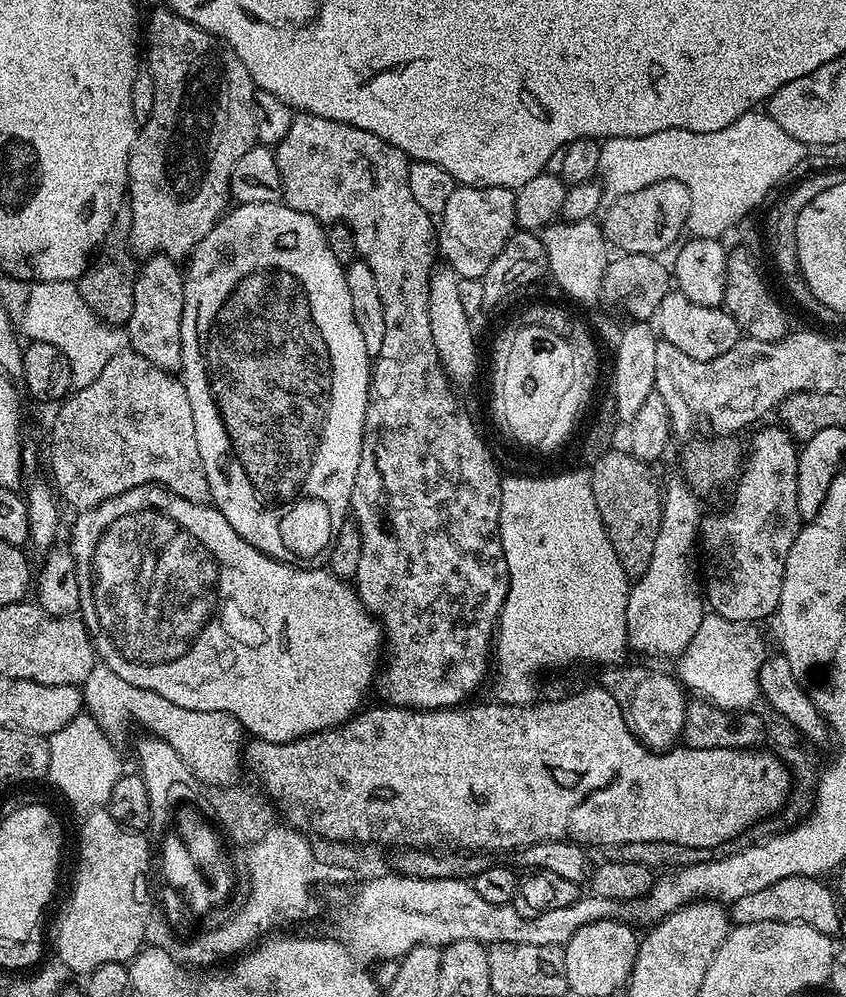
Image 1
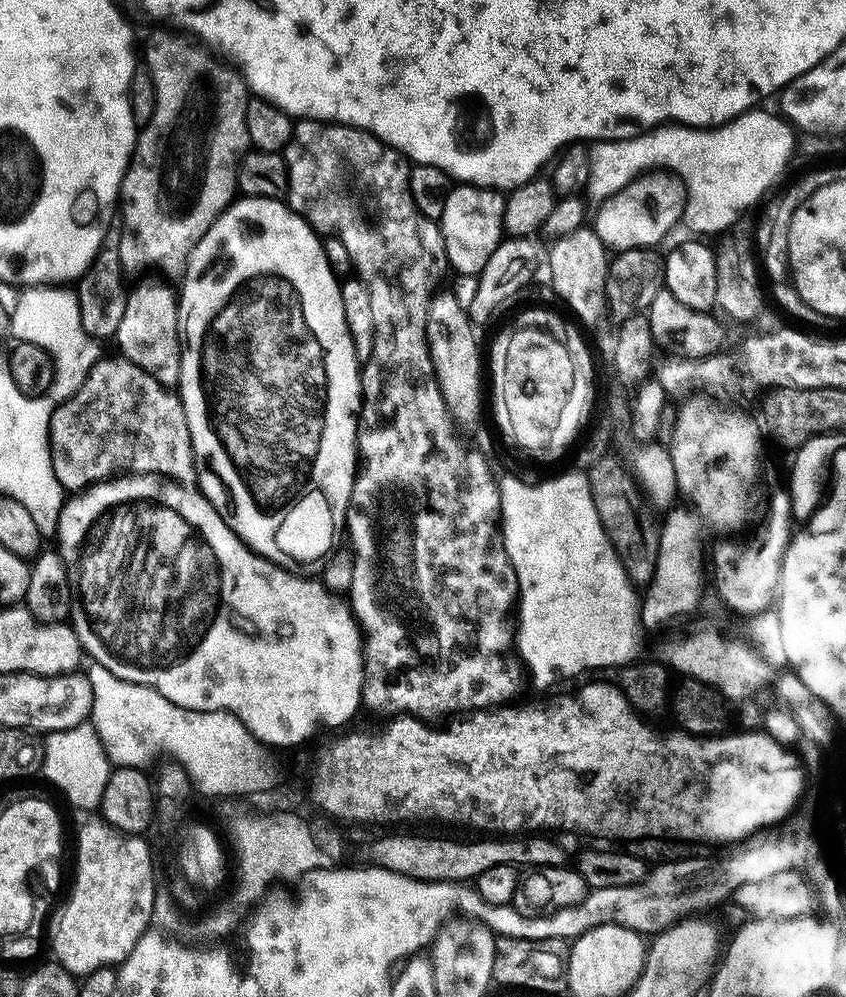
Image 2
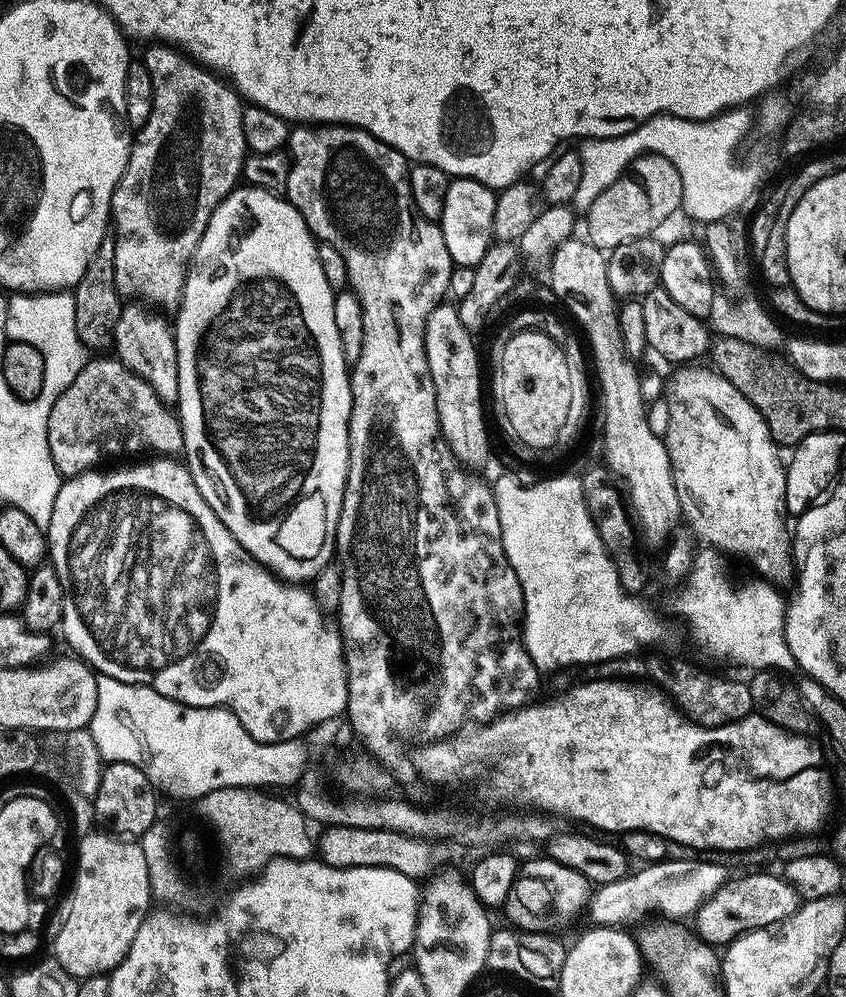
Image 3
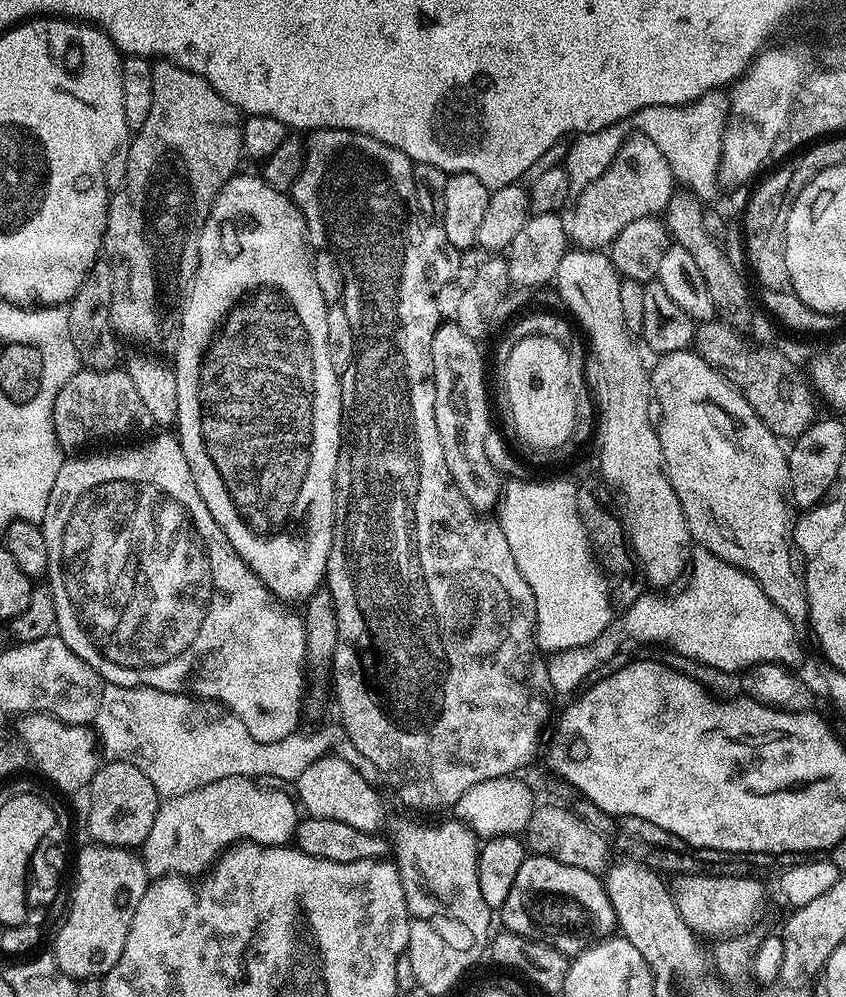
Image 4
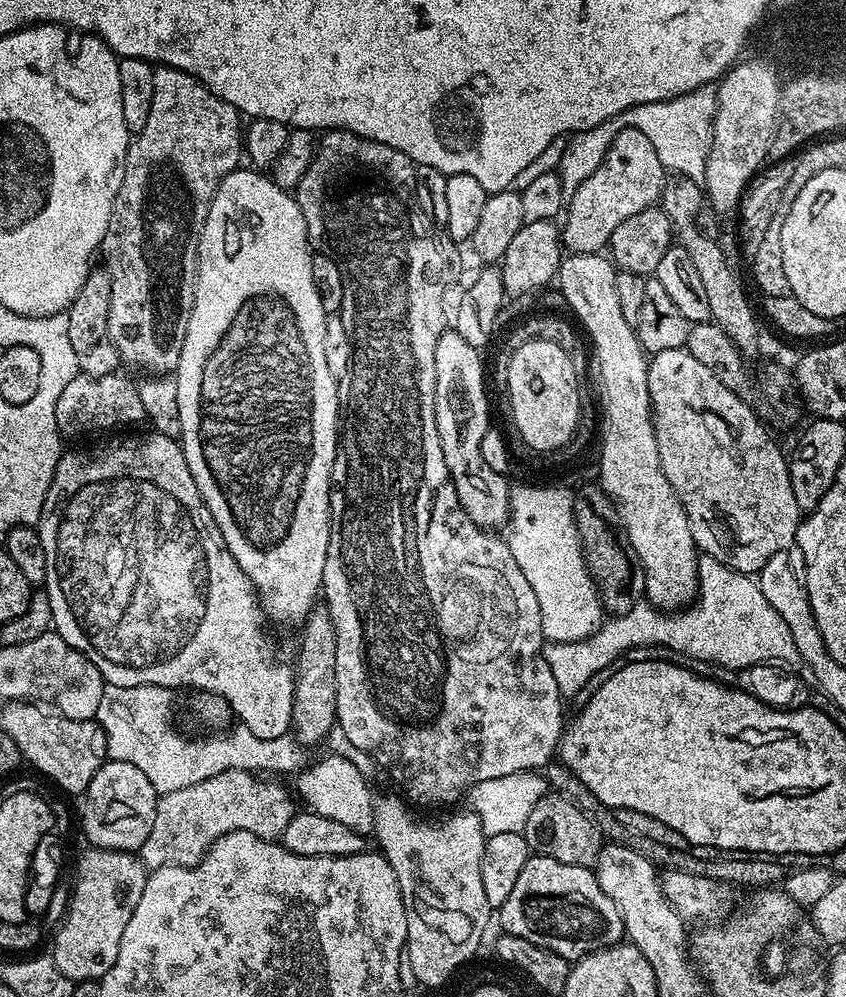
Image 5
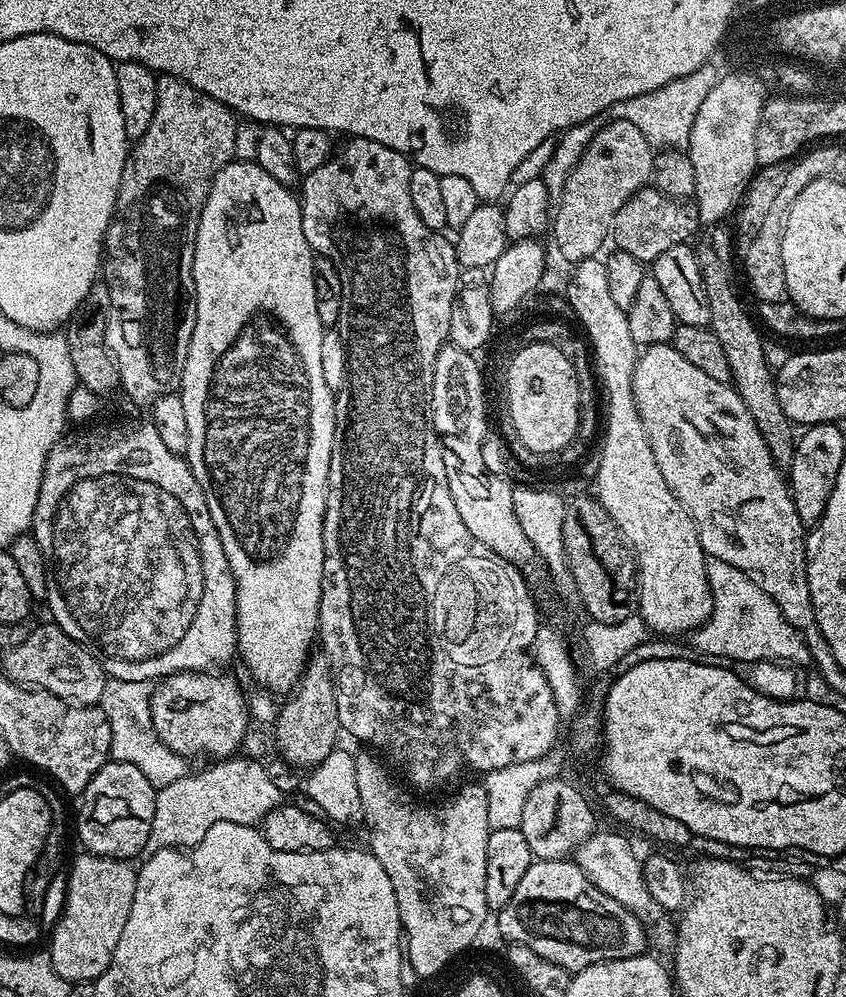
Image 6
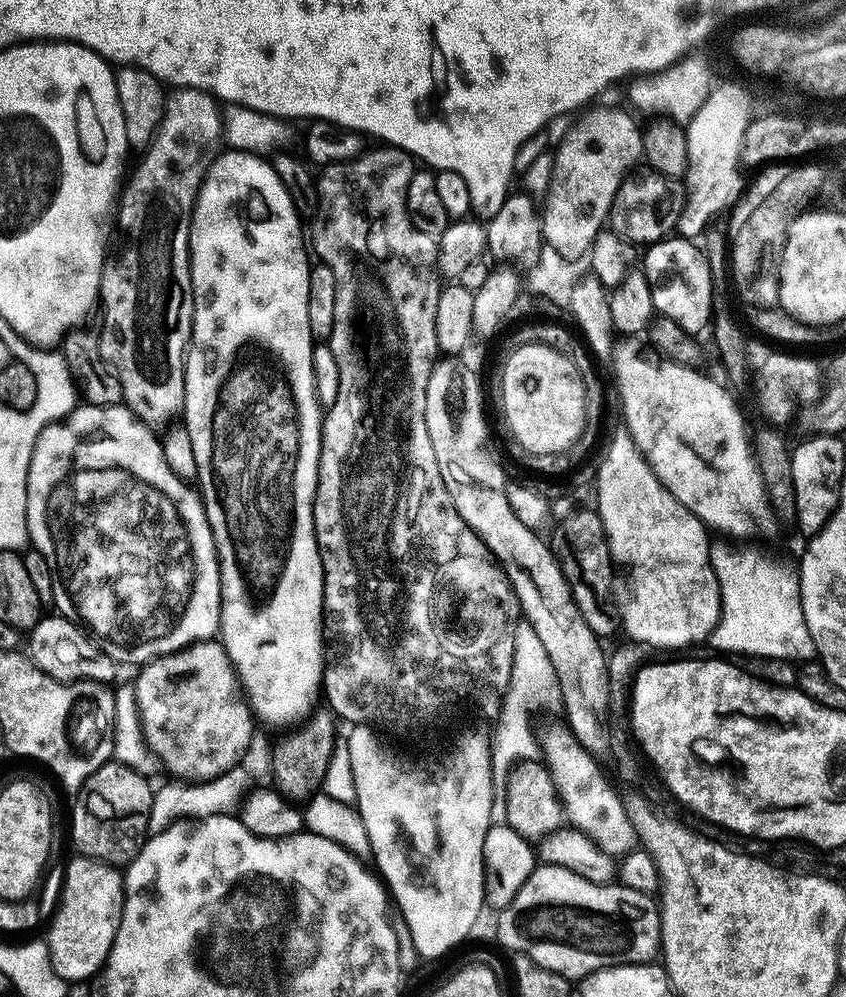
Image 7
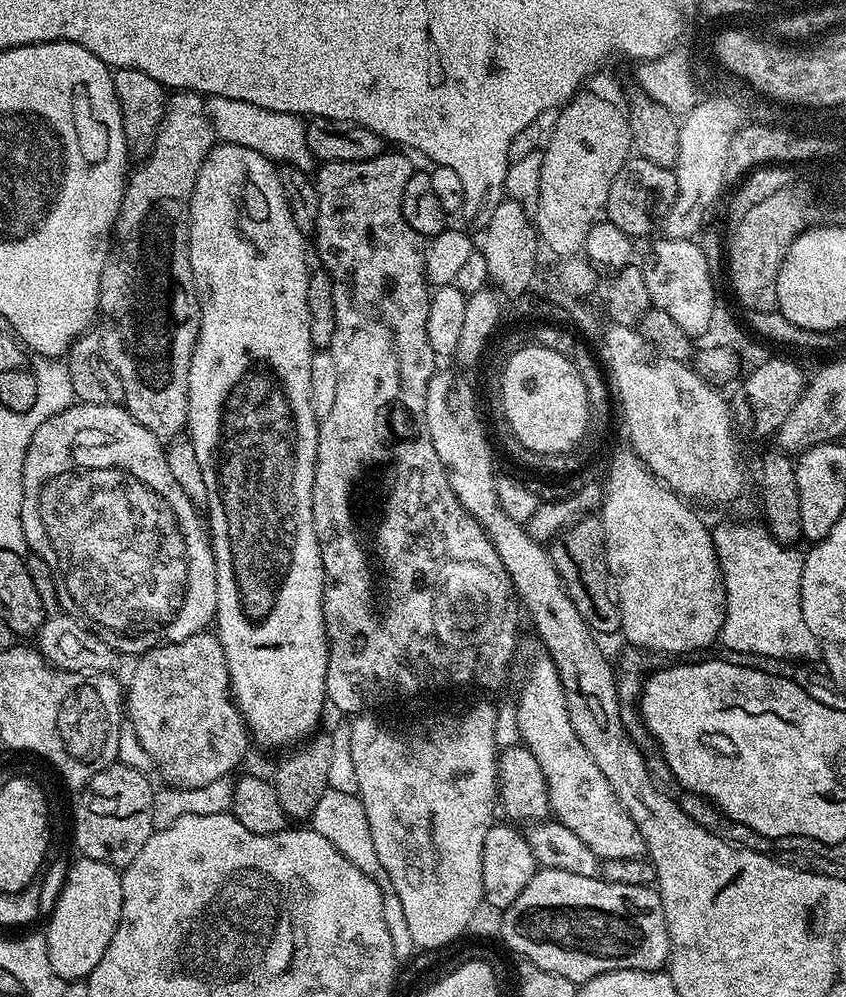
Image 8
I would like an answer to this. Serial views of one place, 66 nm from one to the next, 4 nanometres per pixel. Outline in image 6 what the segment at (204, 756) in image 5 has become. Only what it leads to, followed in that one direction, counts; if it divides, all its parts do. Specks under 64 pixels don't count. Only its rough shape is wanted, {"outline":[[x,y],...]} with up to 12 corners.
{"outline":[[104,681],[111,759],[159,790],[189,771],[151,718],[153,685]]}

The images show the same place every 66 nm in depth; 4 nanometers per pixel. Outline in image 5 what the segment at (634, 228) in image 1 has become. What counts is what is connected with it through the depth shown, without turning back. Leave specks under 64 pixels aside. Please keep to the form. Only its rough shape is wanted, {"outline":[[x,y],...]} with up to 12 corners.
{"outline":[[620,129],[570,193],[563,247],[607,249],[626,218],[663,197],[650,138]]}

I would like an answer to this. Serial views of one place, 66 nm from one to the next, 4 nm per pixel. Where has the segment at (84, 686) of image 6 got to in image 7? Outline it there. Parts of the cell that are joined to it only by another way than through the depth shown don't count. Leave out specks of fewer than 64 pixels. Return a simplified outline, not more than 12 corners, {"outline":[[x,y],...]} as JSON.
{"outline":[[41,615],[34,667],[63,682],[112,682],[116,664],[77,621]]}

